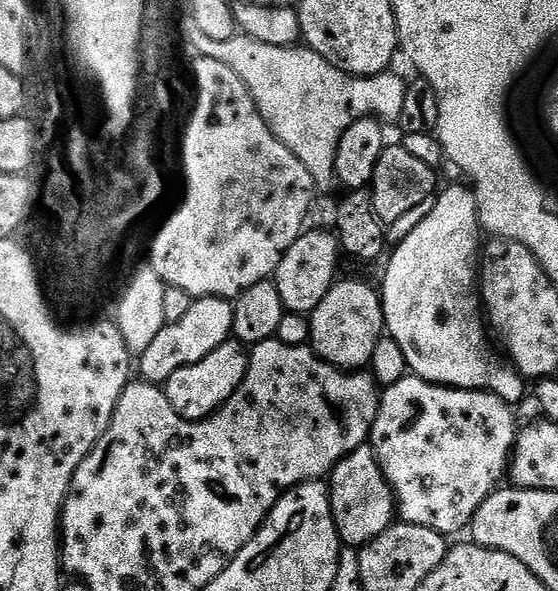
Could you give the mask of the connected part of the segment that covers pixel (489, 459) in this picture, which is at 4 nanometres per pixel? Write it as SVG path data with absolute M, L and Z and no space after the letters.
M412 374L403 377L399 382L388 385L380 393L377 405L377 417L373 429L369 432L368 443L373 449L375 458L387 478L393 491L393 499L397 501L397 516L406 524L427 526L427 530L435 530L439 535L449 538L452 532L461 532L473 523L473 515L483 506L483 502L506 479L509 462L513 455L513 445L517 442L519 423L513 417L514 409L490 392L476 392L474 388L447 388L444 384L432 384Z

